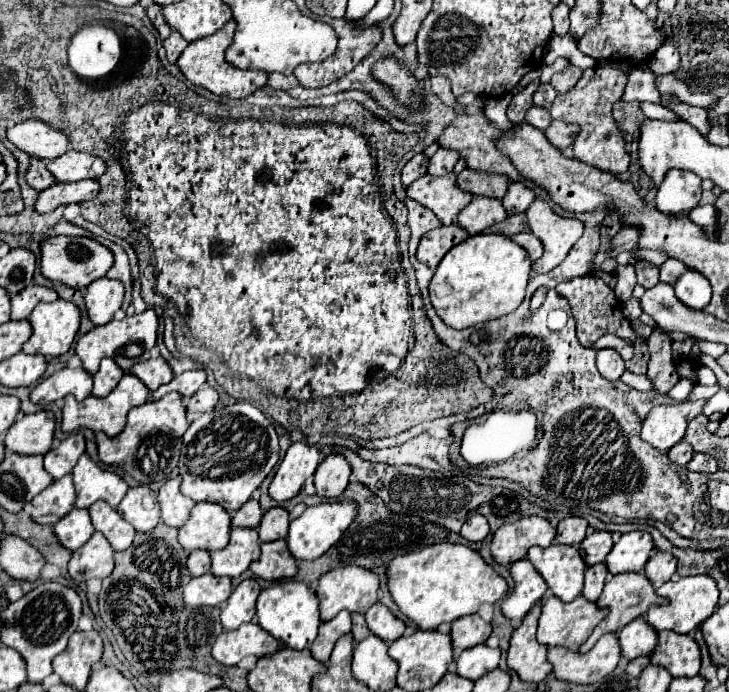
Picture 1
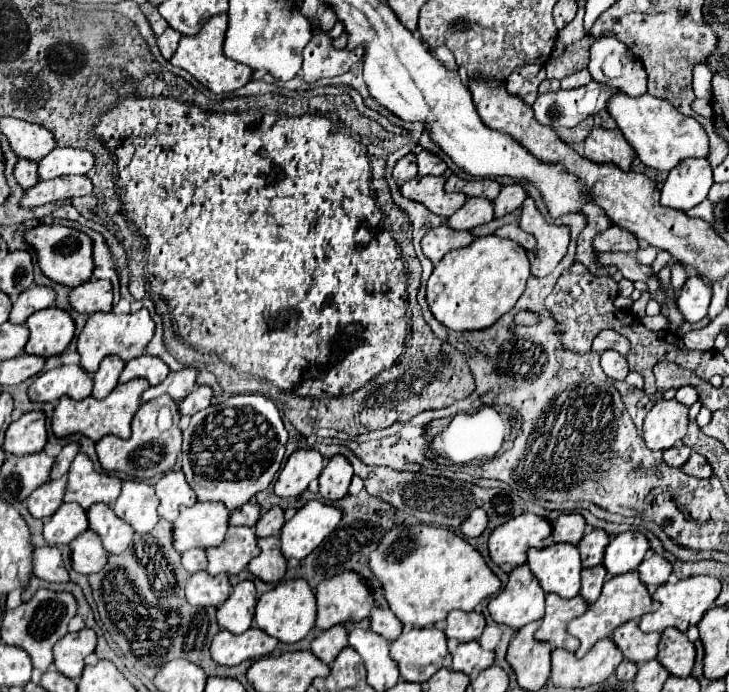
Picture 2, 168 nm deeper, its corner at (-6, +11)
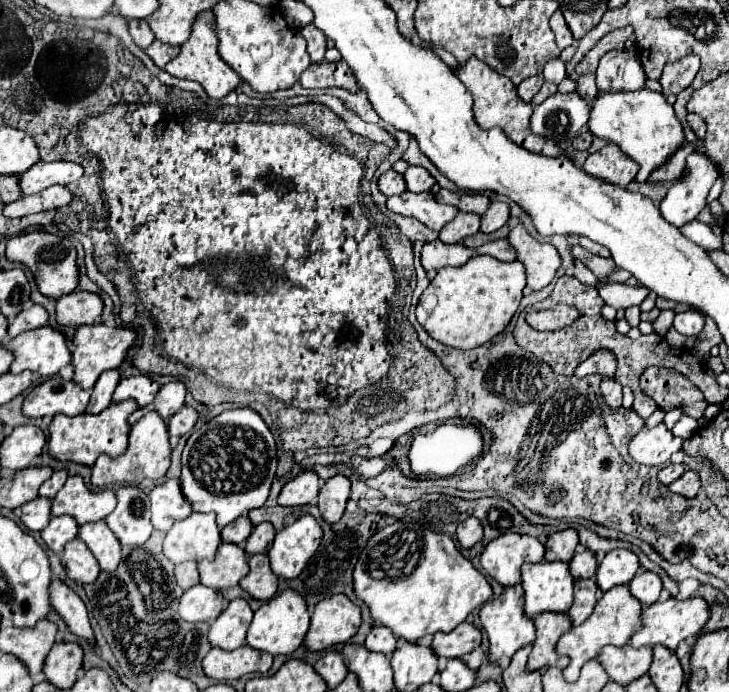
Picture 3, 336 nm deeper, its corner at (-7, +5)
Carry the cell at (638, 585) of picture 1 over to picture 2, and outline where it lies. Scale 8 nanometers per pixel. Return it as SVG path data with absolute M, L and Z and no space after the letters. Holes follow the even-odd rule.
M635 571L607 579L603 585L601 597L581 617L569 621L569 625L567 625L567 633L577 637L581 643L579 649L575 651L575 657L581 659L591 649L591 645L595 645L599 639L609 637L619 625L623 625L627 621L637 621L645 613L651 613L653 609L657 609L657 605L653 605L653 599L647 593L647 587L641 583L641 579L637 577Z

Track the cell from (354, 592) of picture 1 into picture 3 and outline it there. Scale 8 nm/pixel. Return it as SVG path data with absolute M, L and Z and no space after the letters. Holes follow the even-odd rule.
M330 595L330 599L322 599L322 603L316 603L304 645L310 651L322 651L332 645L346 643L350 637L356 635L360 623L362 623L362 609L356 603L352 603L346 595Z

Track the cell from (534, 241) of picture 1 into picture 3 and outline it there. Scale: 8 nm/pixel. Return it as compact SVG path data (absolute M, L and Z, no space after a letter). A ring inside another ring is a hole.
M508 239L484 243L482 247L478 247L478 253L480 253L480 255L492 255L492 257L502 259L502 261L514 261L514 259L516 259L514 247L510 247L510 241L508 241Z

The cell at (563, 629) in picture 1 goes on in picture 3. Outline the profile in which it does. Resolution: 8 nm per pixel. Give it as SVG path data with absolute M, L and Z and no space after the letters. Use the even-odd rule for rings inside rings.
M558 613L536 615L534 625L536 625L538 633L536 633L532 653L528 657L528 669L534 671L534 669L540 669L544 665L564 669L568 659L566 659L566 655L556 653L556 643L560 639L560 635L564 635L572 627L568 613L562 613L562 615L558 615Z

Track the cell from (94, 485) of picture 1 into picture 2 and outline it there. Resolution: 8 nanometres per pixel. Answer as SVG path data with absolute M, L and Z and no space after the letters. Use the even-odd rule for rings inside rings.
M79 453L69 467L65 503L79 503L85 511L93 503L111 505L121 493L121 479L107 473L97 473L87 455Z

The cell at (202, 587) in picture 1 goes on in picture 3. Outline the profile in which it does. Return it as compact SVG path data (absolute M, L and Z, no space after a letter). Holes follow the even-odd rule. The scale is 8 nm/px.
M202 583L190 587L184 591L178 613L182 619L190 623L200 623L200 621L214 621L224 605L224 597L220 591L214 591Z

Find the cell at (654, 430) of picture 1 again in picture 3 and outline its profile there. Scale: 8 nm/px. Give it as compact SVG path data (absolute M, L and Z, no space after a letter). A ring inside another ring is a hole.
M658 423L656 427L644 427L638 435L634 435L628 449L640 465L666 465L670 455L682 449L682 443L684 439L672 435L664 423Z

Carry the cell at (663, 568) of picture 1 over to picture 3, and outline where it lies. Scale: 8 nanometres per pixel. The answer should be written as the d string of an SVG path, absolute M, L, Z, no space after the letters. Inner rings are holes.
M640 571L632 581L630 581L630 593L646 607L658 601L662 591L662 579L654 571Z

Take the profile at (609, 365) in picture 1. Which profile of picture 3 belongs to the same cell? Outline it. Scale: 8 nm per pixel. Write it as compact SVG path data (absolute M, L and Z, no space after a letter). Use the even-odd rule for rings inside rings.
M604 377L600 391L602 391L602 397L608 401L610 407L622 405L622 385L614 377Z

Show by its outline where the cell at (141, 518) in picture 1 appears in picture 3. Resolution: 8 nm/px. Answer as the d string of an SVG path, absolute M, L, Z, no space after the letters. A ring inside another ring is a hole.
M124 485L116 491L118 505L104 519L122 545L142 545L150 539L154 527L150 523L150 499L132 485Z

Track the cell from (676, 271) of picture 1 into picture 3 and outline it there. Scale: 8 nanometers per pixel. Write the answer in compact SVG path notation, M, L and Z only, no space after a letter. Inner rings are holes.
M673 310L661 311L658 318L653 323L654 332L664 337L668 330L672 327L675 312Z

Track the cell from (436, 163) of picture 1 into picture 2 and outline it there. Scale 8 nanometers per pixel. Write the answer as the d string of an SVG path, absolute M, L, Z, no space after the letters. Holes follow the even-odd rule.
M421 151L417 155L417 169L419 169L419 175L425 177L425 175L443 175L447 165L433 153L429 151Z

